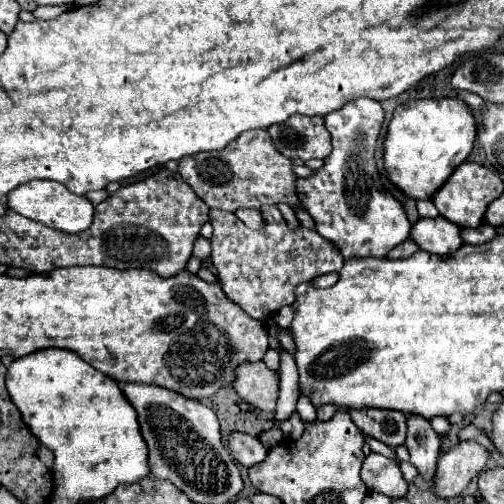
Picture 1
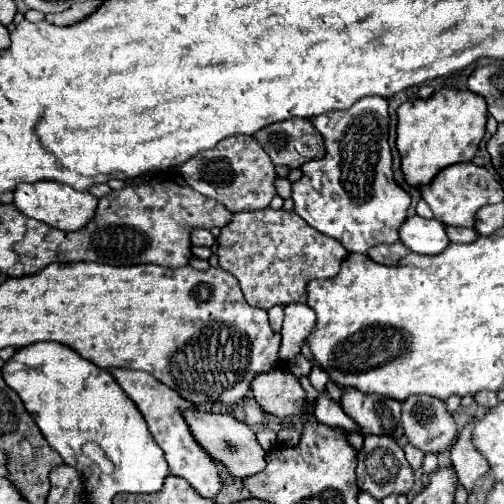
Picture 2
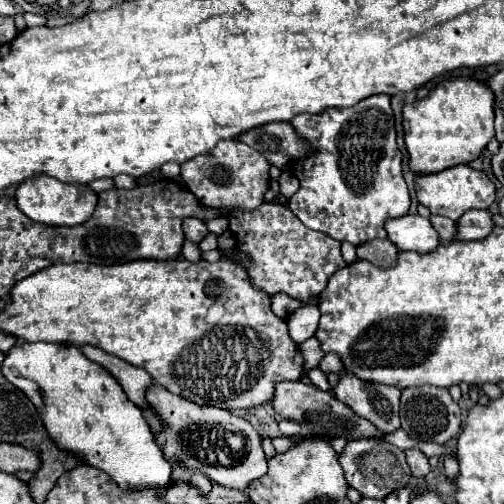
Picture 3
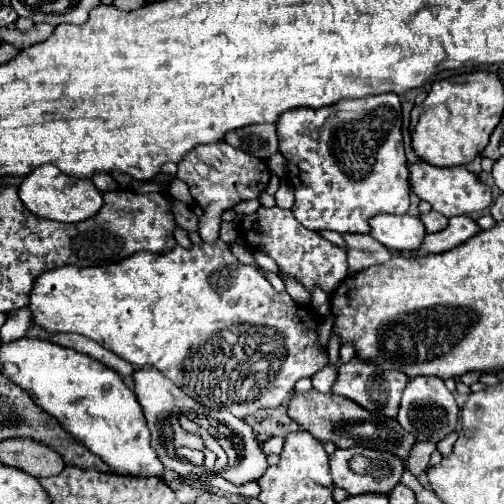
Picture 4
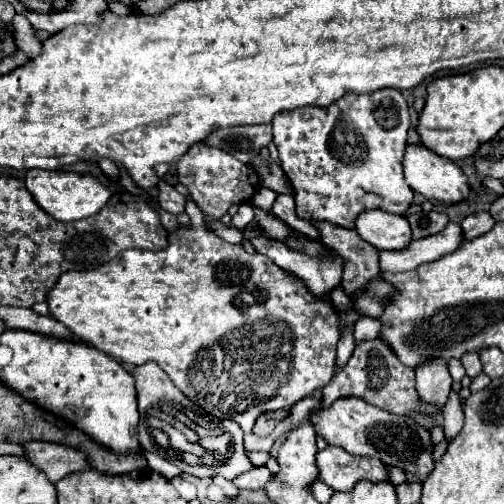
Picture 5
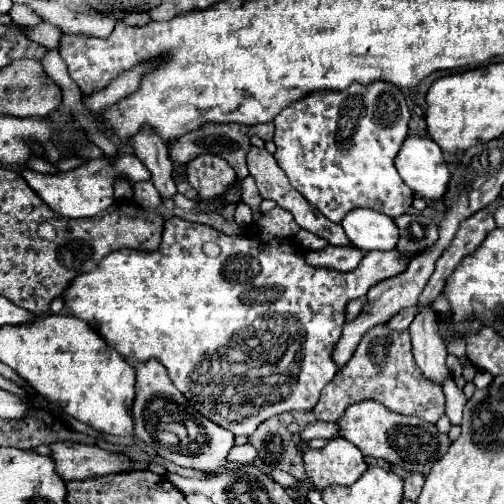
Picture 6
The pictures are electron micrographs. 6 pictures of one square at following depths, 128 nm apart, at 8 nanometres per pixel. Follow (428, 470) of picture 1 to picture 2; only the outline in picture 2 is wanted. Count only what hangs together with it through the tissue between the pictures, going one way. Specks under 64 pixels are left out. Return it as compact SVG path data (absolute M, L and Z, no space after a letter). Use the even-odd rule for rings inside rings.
M410 396L402 404L402 424L408 442L424 454L438 454L456 438L454 418L430 396Z

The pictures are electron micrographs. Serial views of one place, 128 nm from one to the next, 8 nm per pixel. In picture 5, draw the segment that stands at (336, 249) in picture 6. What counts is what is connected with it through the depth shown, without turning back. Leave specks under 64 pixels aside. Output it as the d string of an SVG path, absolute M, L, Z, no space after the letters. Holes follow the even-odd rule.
M258 236L252 240L256 252L270 256L274 264L280 268L296 272L306 288L314 292L316 298L324 298L324 294L336 288L342 280L342 258L338 254L324 256L324 258L310 258L302 252L292 252L292 248L284 246L280 240L272 240L266 236Z

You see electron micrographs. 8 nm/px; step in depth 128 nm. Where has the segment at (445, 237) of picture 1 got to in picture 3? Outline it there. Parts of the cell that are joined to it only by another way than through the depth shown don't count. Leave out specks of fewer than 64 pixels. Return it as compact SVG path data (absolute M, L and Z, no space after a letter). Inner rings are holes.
M420 214L388 220L386 232L388 232L388 238L400 250L412 250L418 254L428 254L440 244L440 238L438 238L436 230L432 228L430 220L422 218Z

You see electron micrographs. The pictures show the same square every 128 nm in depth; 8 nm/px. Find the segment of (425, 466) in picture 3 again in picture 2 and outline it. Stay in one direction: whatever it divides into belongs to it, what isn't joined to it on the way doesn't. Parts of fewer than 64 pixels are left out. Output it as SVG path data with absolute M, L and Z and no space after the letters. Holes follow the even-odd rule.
M404 444L404 454L406 454L406 460L408 460L408 464L410 464L414 470L418 470L418 468L422 466L422 458L424 458L424 454L422 454L420 450L412 448L410 444Z

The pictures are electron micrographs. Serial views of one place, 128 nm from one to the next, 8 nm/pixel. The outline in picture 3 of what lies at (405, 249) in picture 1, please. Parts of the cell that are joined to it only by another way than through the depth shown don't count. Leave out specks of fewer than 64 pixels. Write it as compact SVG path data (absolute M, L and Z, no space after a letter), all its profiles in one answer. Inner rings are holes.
M370 240L358 246L358 258L368 260L380 268L392 268L398 258L398 248L390 240Z

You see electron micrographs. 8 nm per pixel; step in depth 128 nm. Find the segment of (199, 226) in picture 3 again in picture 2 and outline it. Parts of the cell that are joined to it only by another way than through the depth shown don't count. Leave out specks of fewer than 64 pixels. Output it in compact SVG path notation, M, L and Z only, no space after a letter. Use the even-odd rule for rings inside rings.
M198 228L196 232L192 232L192 244L194 246L212 246L214 244L214 236L210 234L210 230L204 230L204 228Z

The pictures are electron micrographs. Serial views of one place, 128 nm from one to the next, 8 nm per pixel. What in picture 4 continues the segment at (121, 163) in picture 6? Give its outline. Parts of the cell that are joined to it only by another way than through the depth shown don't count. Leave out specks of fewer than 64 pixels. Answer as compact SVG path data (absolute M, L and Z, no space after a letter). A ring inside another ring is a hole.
M40 166L34 168L20 184L18 196L22 204L38 218L58 220L58 222L82 222L94 216L102 208L102 194L92 184L92 180L76 180L74 176L66 176L56 166Z

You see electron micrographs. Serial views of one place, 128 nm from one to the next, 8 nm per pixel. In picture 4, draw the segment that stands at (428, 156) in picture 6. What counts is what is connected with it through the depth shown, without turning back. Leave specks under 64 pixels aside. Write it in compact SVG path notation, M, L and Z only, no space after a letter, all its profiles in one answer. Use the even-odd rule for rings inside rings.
M416 162L414 166L410 166L410 186L420 200L430 202L432 208L436 212L444 214L446 218L480 212L492 204L490 188L476 174L468 172L464 166L438 168L438 166L430 166L426 162Z

